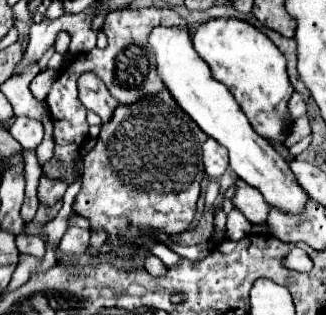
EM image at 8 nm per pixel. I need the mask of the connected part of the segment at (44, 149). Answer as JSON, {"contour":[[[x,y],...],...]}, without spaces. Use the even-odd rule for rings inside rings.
{"contour":[[[49,113],[43,115],[43,127],[45,127],[45,137],[43,137],[41,145],[37,147],[39,163],[43,163],[45,159],[53,157],[53,125],[51,125],[51,119],[49,119]]]}

